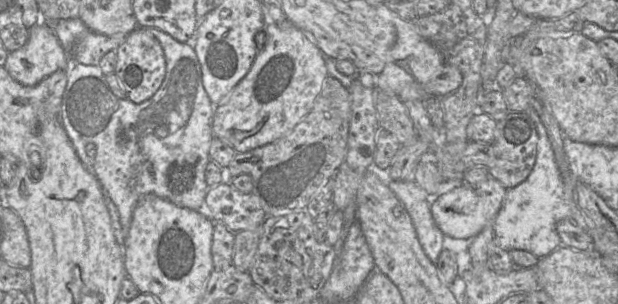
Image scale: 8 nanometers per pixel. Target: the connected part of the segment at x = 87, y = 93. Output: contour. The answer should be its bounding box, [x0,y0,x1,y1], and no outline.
[60,29,215,237]

